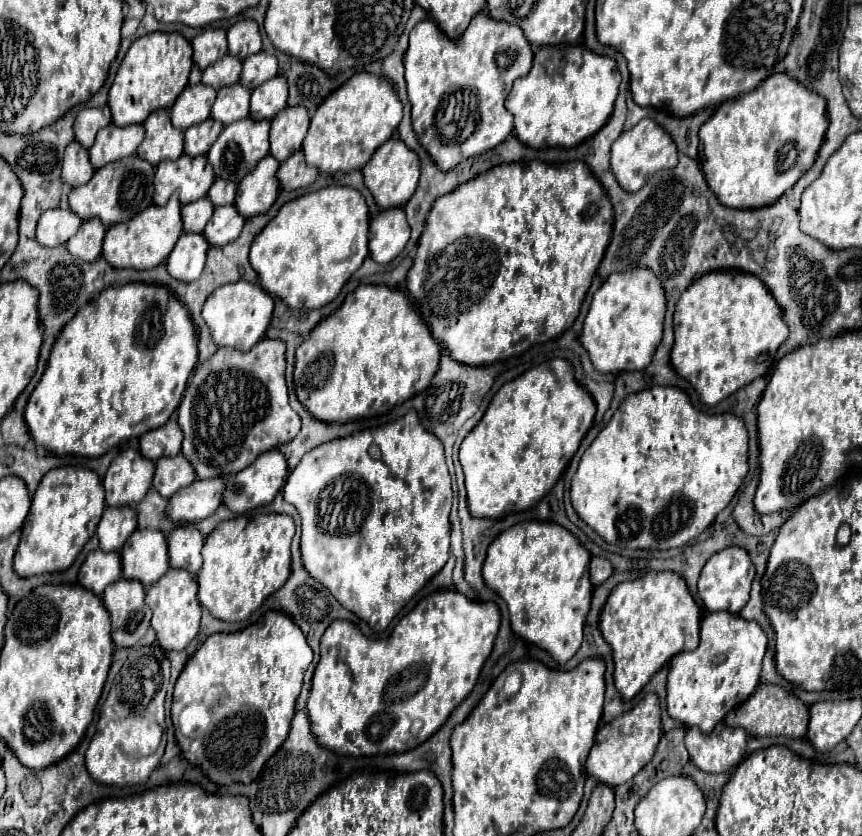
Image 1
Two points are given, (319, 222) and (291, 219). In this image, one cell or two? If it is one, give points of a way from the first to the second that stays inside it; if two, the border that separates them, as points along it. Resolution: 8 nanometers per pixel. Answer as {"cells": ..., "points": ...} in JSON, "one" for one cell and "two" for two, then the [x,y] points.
{"cells":"one","points":[[305,223]]}

